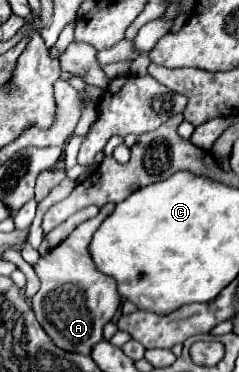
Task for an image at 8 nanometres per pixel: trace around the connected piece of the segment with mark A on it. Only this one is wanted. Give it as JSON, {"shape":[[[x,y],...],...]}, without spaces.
{"shape":[[[105,204],[95,218],[79,224],[67,240],[51,248],[47,256],[41,256],[39,262],[35,264],[41,288],[31,298],[31,306],[43,330],[63,350],[89,354],[91,346],[103,340],[103,326],[115,316],[121,304],[115,278],[101,274],[89,254],[93,234],[97,232],[99,224],[113,212],[113,208],[115,204]]]}

